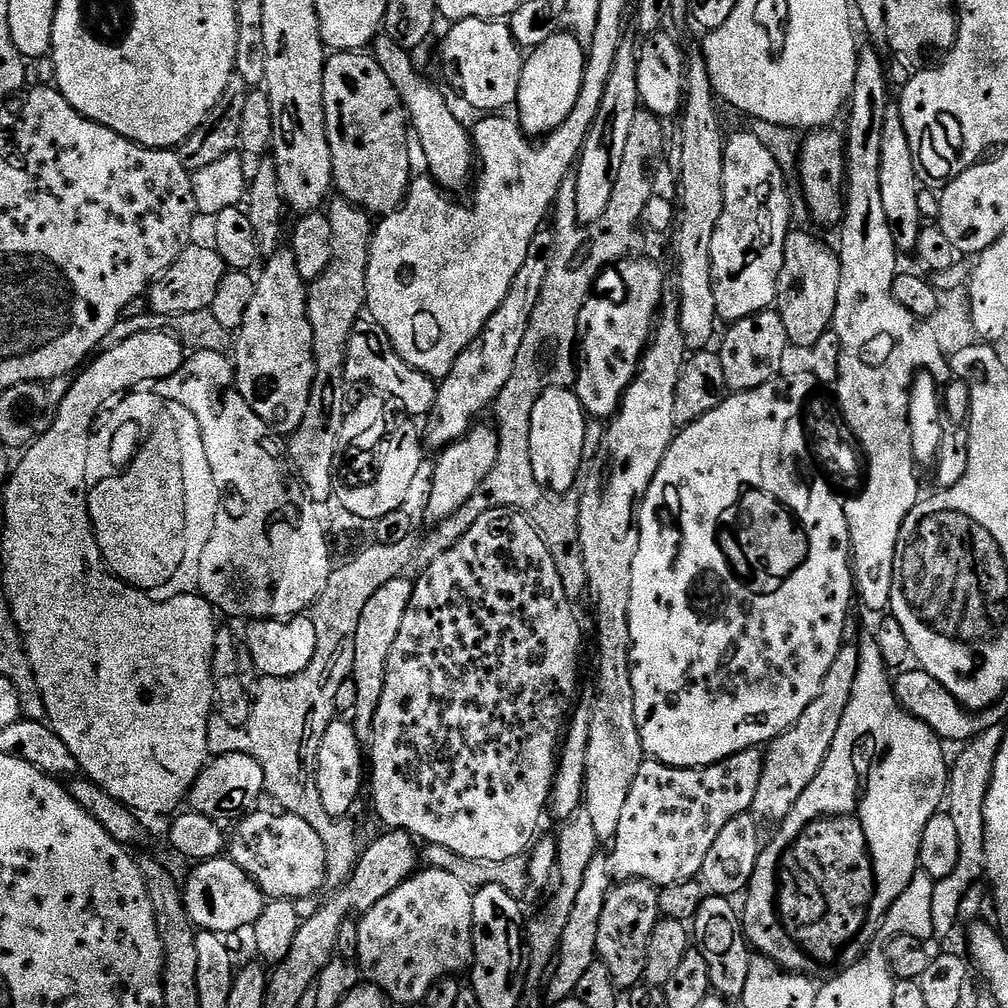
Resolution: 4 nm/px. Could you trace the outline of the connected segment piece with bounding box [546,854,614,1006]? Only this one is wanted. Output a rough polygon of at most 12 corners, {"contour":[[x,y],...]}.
{"contour":[[597,854],[562,932],[546,1000],[559,1006],[597,963],[598,922],[614,887]]}

